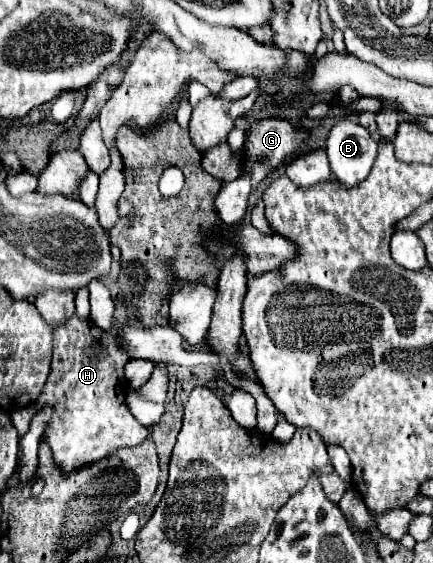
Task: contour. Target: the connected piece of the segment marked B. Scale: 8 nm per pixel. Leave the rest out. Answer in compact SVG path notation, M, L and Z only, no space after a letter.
M342 120L330 130L326 152L334 178L346 188L352 188L370 174L378 154L378 142L364 126Z

